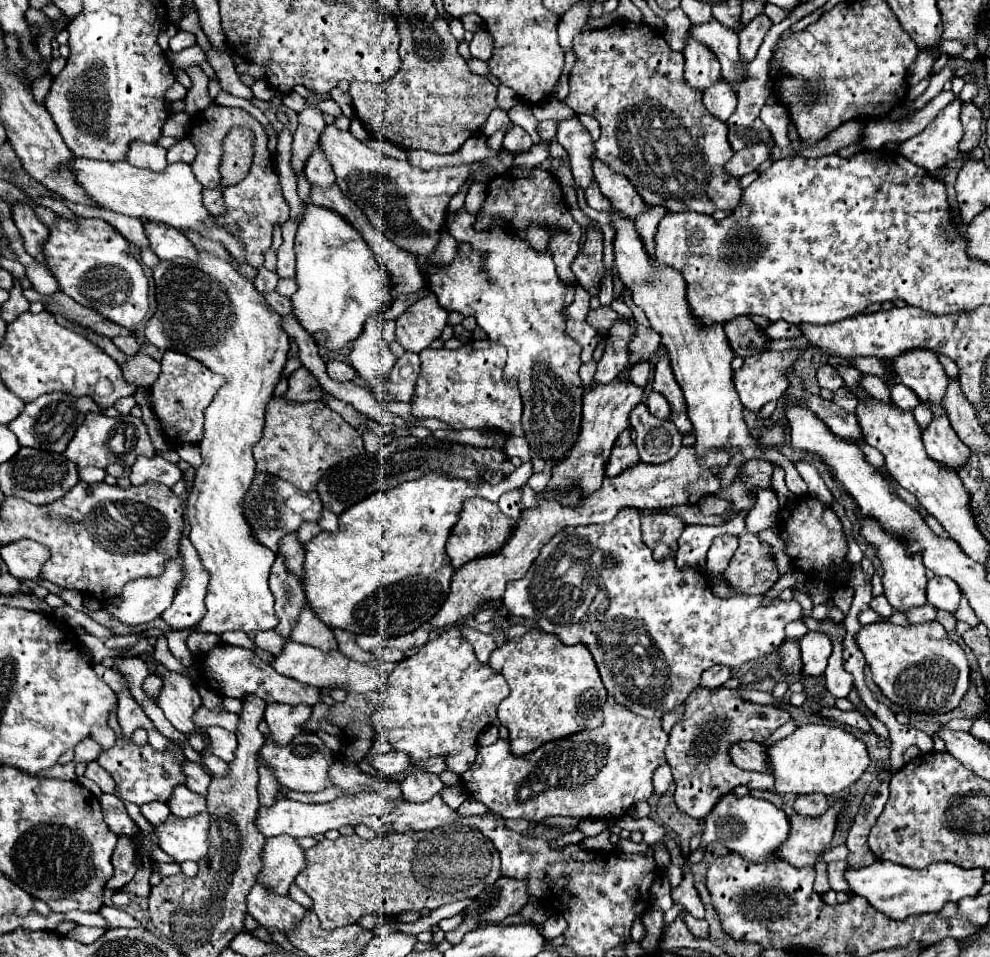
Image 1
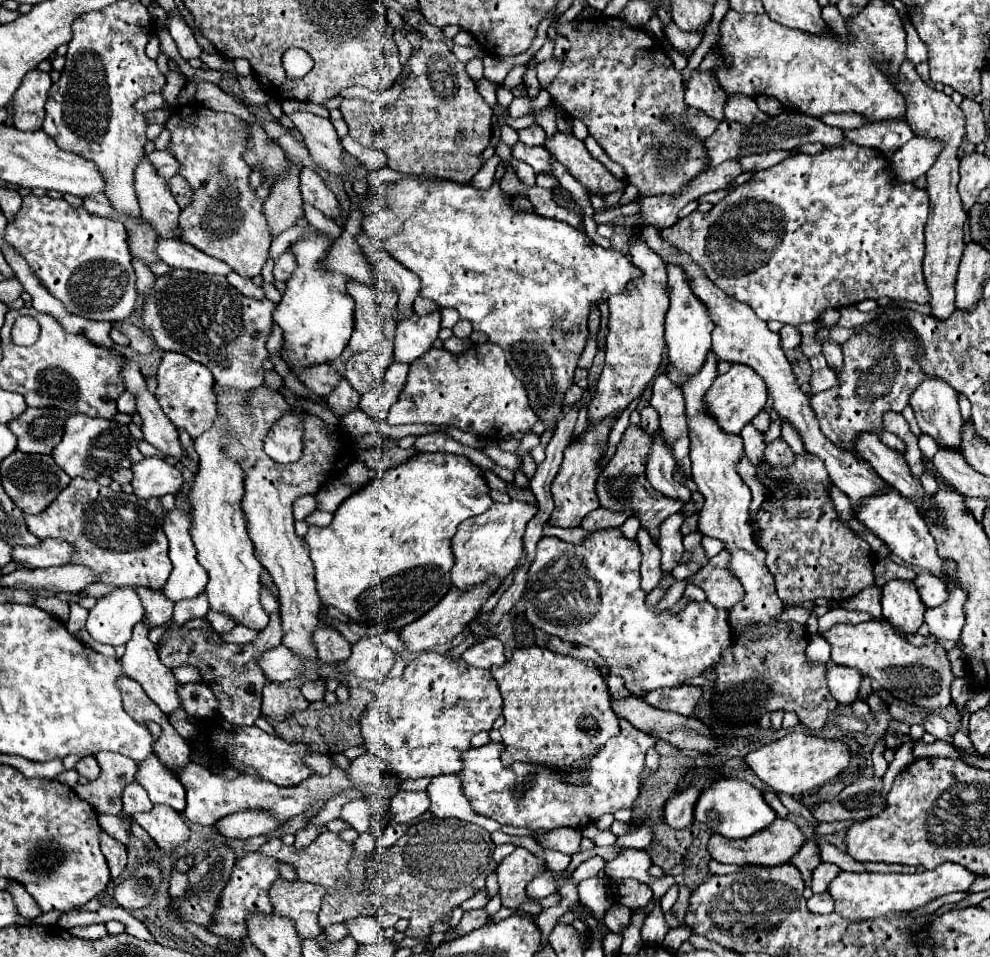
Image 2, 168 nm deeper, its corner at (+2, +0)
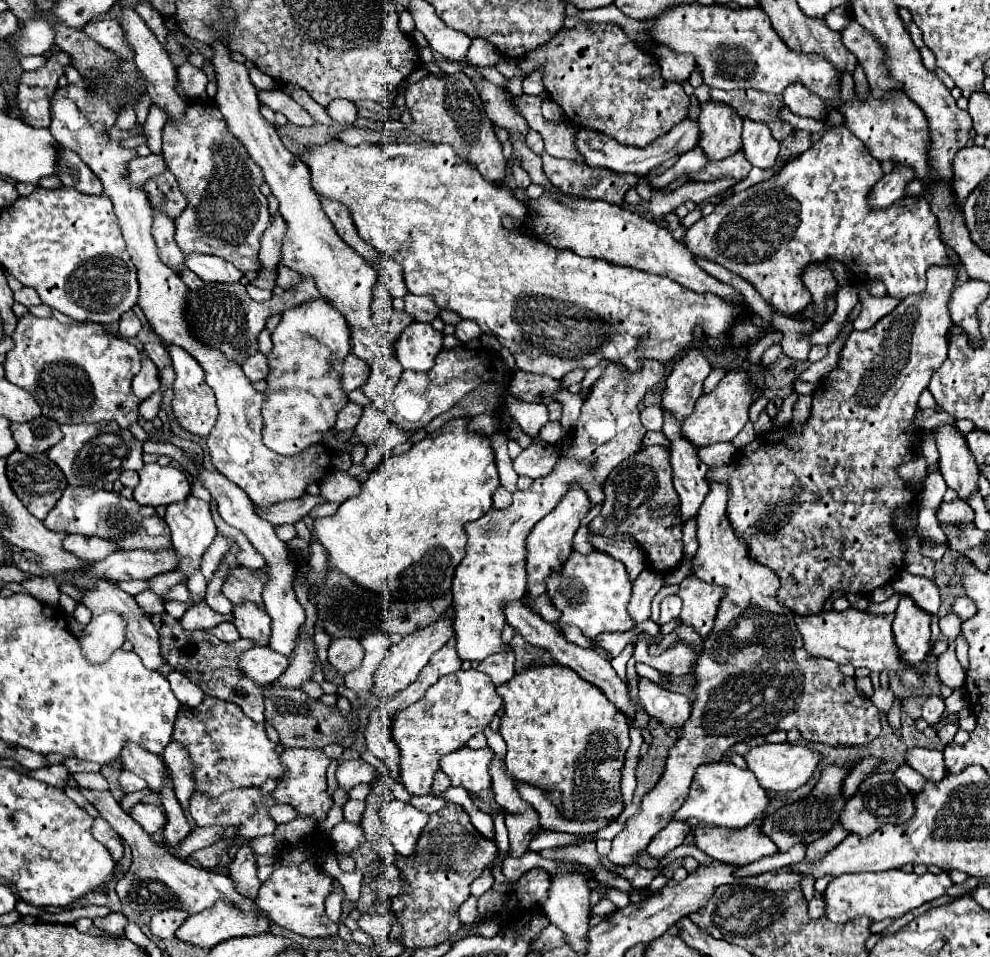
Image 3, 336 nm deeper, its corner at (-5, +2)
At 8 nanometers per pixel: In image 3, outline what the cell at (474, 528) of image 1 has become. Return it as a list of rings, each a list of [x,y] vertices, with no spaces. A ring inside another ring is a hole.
[[[647,359],[643,363],[643,371],[635,371],[635,373],[623,373],[617,365],[609,365],[603,375],[593,383],[589,397],[585,399],[583,407],[581,407],[581,417],[577,421],[577,425],[573,427],[571,433],[571,447],[567,451],[561,453],[561,459],[555,467],[555,471],[551,471],[551,475],[543,477],[543,479],[535,479],[533,485],[525,491],[515,491],[513,493],[513,503],[507,509],[491,509],[487,511],[483,517],[479,517],[473,523],[465,525],[467,531],[467,555],[463,557],[463,561],[459,563],[459,567],[455,569],[453,575],[453,585],[451,585],[451,593],[453,593],[453,611],[455,611],[455,619],[453,619],[453,629],[457,633],[457,653],[463,661],[483,661],[487,655],[493,655],[495,651],[507,651],[511,649],[507,643],[503,643],[501,639],[501,631],[505,627],[505,617],[503,617],[503,605],[505,601],[513,601],[513,599],[521,599],[525,593],[525,583],[527,583],[527,573],[525,573],[525,539],[529,535],[529,531],[533,529],[533,525],[543,519],[551,509],[555,509],[555,505],[561,501],[561,497],[569,491],[571,485],[581,487],[587,497],[591,507],[599,505],[605,497],[603,497],[603,483],[607,479],[607,475],[611,473],[613,467],[617,467],[621,461],[629,459],[631,455],[635,455],[641,449],[643,437],[645,437],[645,427],[639,421],[639,409],[637,403],[643,401],[645,393],[657,385],[665,375],[665,365]]]

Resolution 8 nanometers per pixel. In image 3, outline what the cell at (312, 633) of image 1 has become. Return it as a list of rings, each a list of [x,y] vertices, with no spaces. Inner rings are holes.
[[[351,637],[333,639],[329,645],[329,663],[339,675],[347,675],[349,671],[355,671],[363,661],[363,647],[359,641]]]

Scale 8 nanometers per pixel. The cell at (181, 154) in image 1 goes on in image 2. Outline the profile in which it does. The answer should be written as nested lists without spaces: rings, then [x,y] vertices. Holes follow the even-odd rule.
[[[154,151],[148,155],[148,159],[152,161],[152,165],[156,167],[156,171],[162,175],[162,177],[174,177],[180,169],[180,163],[176,161],[176,157],[172,157],[172,153],[166,151]]]

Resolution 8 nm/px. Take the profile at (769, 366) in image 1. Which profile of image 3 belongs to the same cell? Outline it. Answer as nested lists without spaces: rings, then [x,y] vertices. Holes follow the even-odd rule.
[[[729,371],[715,391],[701,395],[695,403],[693,413],[685,419],[681,427],[681,435],[691,441],[695,447],[707,447],[719,441],[733,441],[733,437],[743,429],[749,421],[749,407],[751,407],[751,393],[753,387],[747,383],[745,371]]]

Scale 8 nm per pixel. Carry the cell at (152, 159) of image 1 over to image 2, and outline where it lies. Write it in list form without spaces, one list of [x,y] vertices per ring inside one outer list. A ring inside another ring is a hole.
[[[142,157],[134,171],[134,181],[142,217],[156,227],[158,237],[174,237],[172,231],[178,225],[180,207],[168,189],[168,179],[160,177],[154,165]]]

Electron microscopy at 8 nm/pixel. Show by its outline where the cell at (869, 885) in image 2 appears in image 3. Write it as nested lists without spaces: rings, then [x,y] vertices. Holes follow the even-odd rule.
[[[891,869],[883,873],[849,873],[849,875],[839,875],[835,877],[825,893],[823,899],[827,901],[827,911],[825,917],[831,919],[833,923],[847,923],[855,917],[867,917],[871,921],[883,921],[883,919],[897,919],[905,915],[907,911],[921,907],[923,903],[929,903],[951,887],[951,879],[947,873],[925,873],[925,875],[915,875],[915,873],[905,873],[901,869]]]

